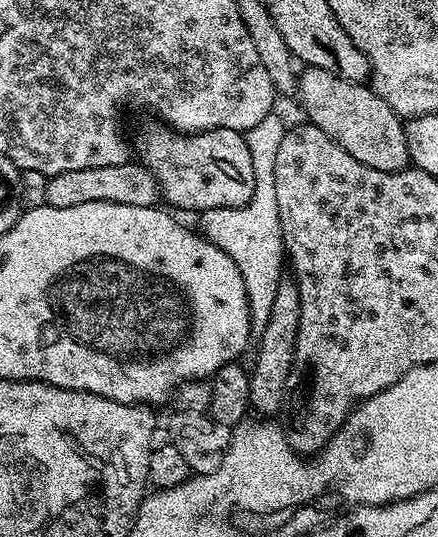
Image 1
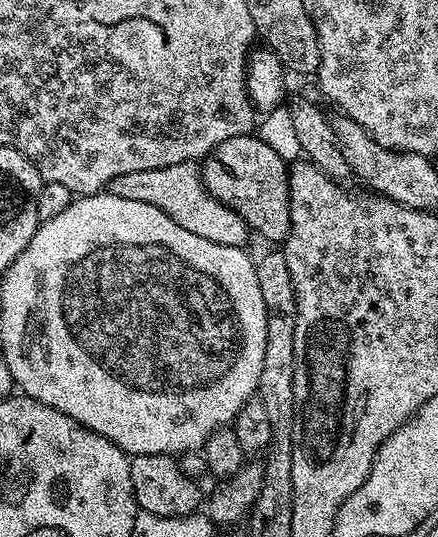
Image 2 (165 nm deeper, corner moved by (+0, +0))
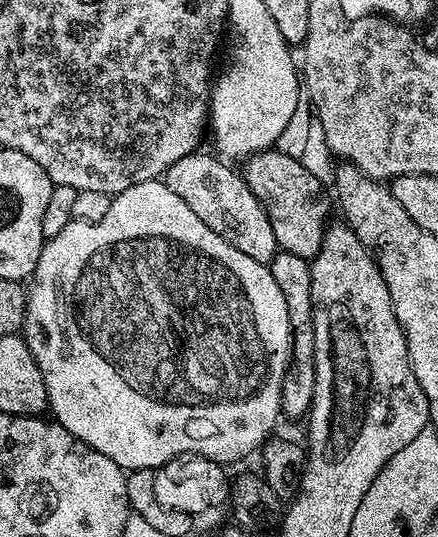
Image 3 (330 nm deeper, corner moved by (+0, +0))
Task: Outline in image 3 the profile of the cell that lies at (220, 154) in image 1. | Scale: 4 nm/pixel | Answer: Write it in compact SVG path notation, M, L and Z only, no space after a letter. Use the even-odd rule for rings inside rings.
M269 150L259 152L256 156L249 156L244 166L245 168L242 168L244 180L250 186L254 196L258 198L258 202L262 202L262 206L268 211L270 226L274 226L277 249L281 252L298 254L298 258L310 262L318 254L324 241L325 231L330 224L328 196L324 193L327 192L326 185L318 178L314 178L314 174L310 174L310 170L306 170L306 166L302 166L300 160L290 158L279 150Z

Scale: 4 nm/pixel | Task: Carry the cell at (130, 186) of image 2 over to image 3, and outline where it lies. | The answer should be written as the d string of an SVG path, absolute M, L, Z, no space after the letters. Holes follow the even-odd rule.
M197 150L186 154L186 158L178 158L174 166L170 166L166 173L166 183L214 234L226 238L230 246L242 250L242 254L250 254L254 262L271 265L277 254L274 226L270 226L268 211L258 202L245 182L243 175L236 172L231 163L225 162L219 155L211 151ZM212 155L212 156L211 156ZM224 163L224 164L223 164ZM232 167L232 168L231 168Z

